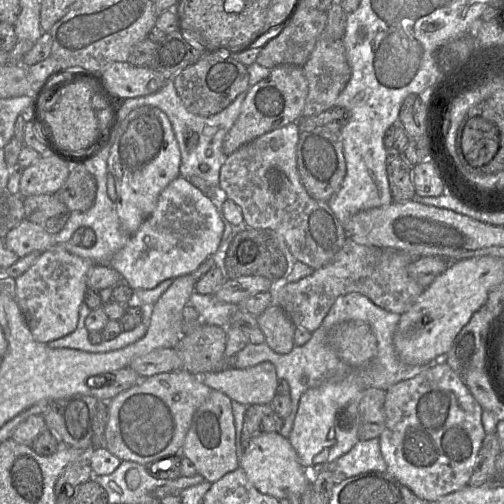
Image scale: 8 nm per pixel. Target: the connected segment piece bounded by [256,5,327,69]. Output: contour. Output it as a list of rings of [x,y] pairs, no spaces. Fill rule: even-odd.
[[[303,5],[290,25],[260,49],[256,63],[268,69],[285,64],[302,67],[326,24],[325,12]]]

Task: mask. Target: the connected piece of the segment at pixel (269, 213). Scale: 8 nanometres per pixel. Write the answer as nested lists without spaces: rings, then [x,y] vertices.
[[[297,123],[265,133],[241,146],[227,156],[220,169],[219,189],[221,196],[234,202],[243,214],[244,223],[250,228],[270,229],[281,236],[296,261],[300,261],[313,270],[329,264],[342,248],[347,233],[329,208],[327,202],[312,198],[301,183],[297,169],[296,148],[299,138]]]

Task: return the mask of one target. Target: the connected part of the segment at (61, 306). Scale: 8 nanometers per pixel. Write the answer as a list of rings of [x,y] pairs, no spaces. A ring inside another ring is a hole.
[[[61,244],[42,252],[37,261],[16,278],[16,302],[34,340],[47,344],[72,333],[79,318],[79,308],[87,290],[86,274],[96,265],[88,259],[68,253]]]

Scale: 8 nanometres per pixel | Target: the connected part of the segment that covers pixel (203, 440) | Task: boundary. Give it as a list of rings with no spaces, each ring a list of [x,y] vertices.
[[[218,390],[194,412],[191,425],[180,450],[206,482],[214,483],[239,468],[232,400]]]

